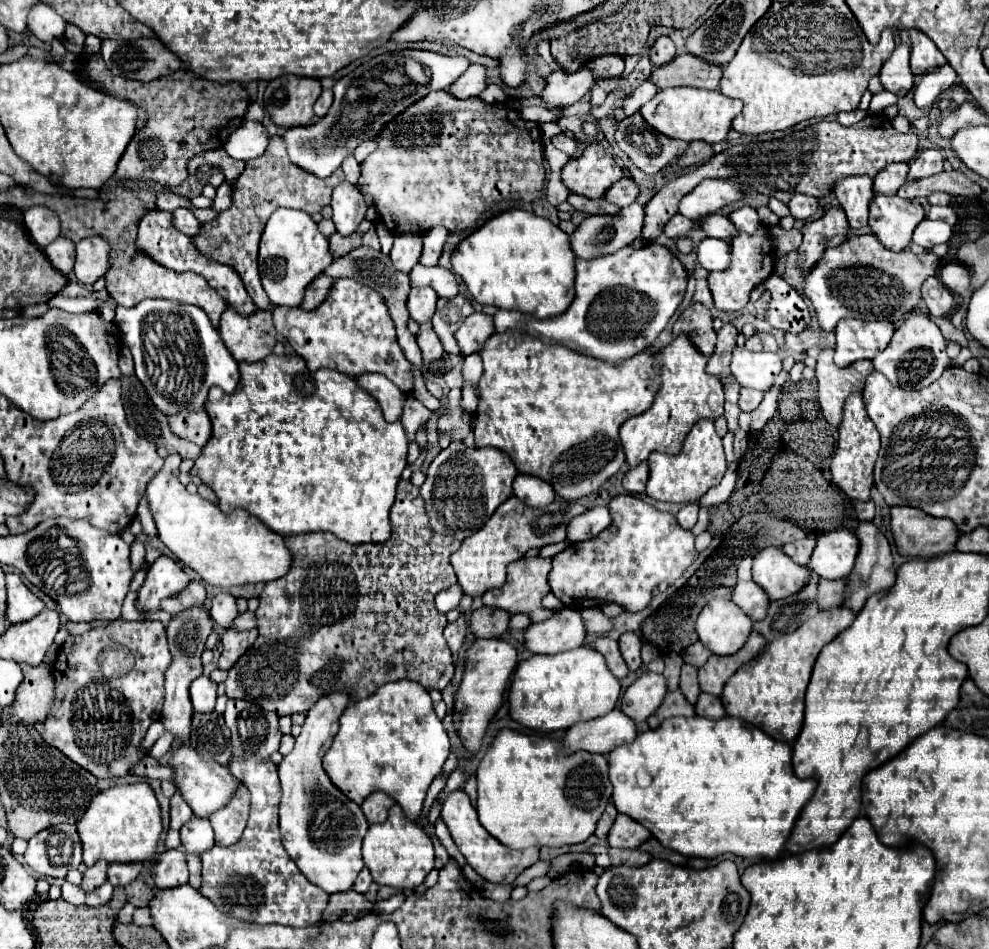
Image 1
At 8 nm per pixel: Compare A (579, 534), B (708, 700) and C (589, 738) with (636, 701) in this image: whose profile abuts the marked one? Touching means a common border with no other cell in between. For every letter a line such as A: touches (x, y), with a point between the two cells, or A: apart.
A: apart
B: apart
C: touches (628, 715)

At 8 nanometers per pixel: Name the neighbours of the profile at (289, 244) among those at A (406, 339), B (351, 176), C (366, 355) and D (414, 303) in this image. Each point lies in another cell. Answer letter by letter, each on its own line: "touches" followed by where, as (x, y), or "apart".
A: touches (327, 265)
B: apart
C: touches (285, 305)
D: apart

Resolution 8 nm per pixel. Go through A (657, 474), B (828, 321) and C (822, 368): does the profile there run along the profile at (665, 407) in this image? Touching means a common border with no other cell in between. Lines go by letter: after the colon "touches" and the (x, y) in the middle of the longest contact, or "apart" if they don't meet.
A: touches (682, 442)
B: apart
C: apart

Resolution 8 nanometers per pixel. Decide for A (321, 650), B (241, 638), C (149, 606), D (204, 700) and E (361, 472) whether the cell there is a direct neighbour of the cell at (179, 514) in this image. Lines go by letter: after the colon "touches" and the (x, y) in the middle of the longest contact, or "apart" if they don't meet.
A: touches (290, 562)
B: apart
C: touches (179, 562)
D: apart
E: touches (253, 516)

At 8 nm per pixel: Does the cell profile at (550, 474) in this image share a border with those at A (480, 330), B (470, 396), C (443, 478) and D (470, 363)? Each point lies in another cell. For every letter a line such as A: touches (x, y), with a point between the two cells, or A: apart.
A: touches (484, 342)
B: touches (477, 398)
C: touches (503, 452)
D: touches (481, 366)

